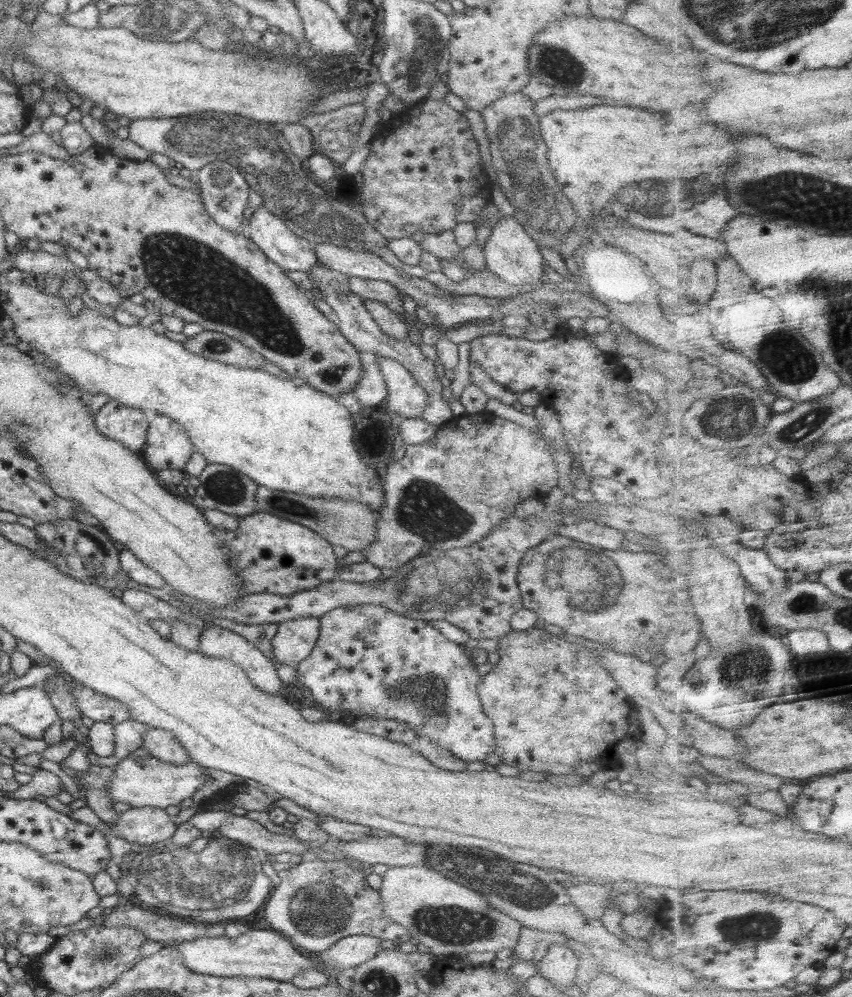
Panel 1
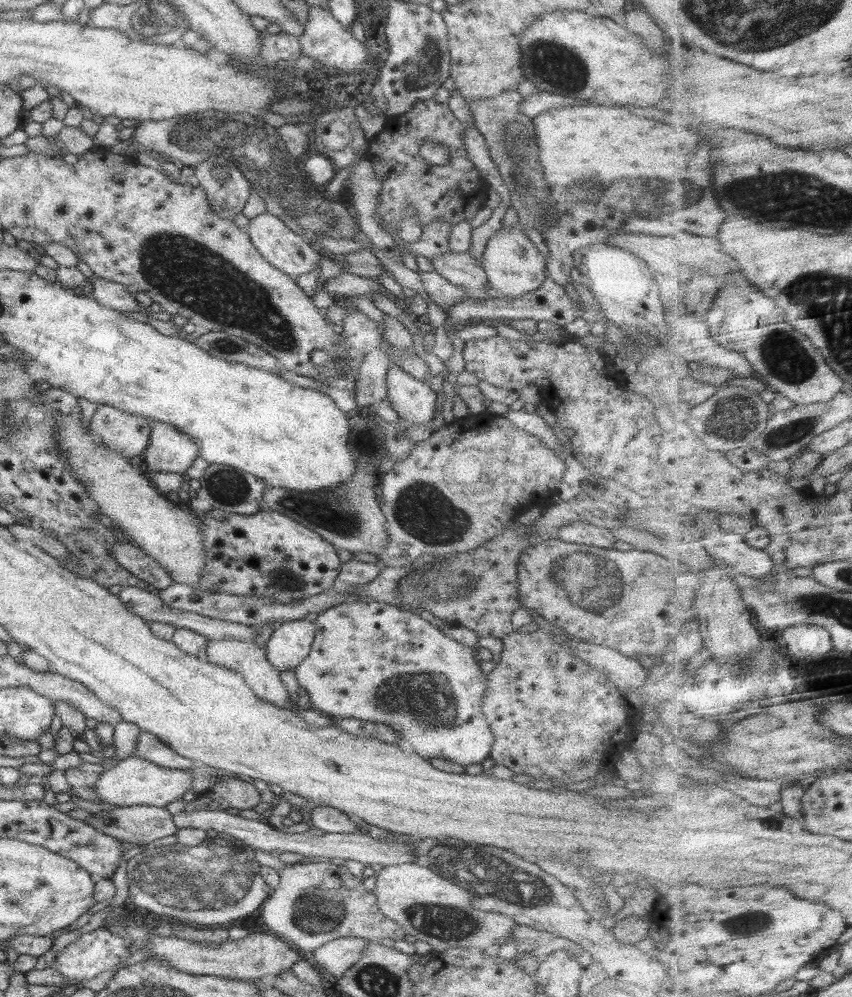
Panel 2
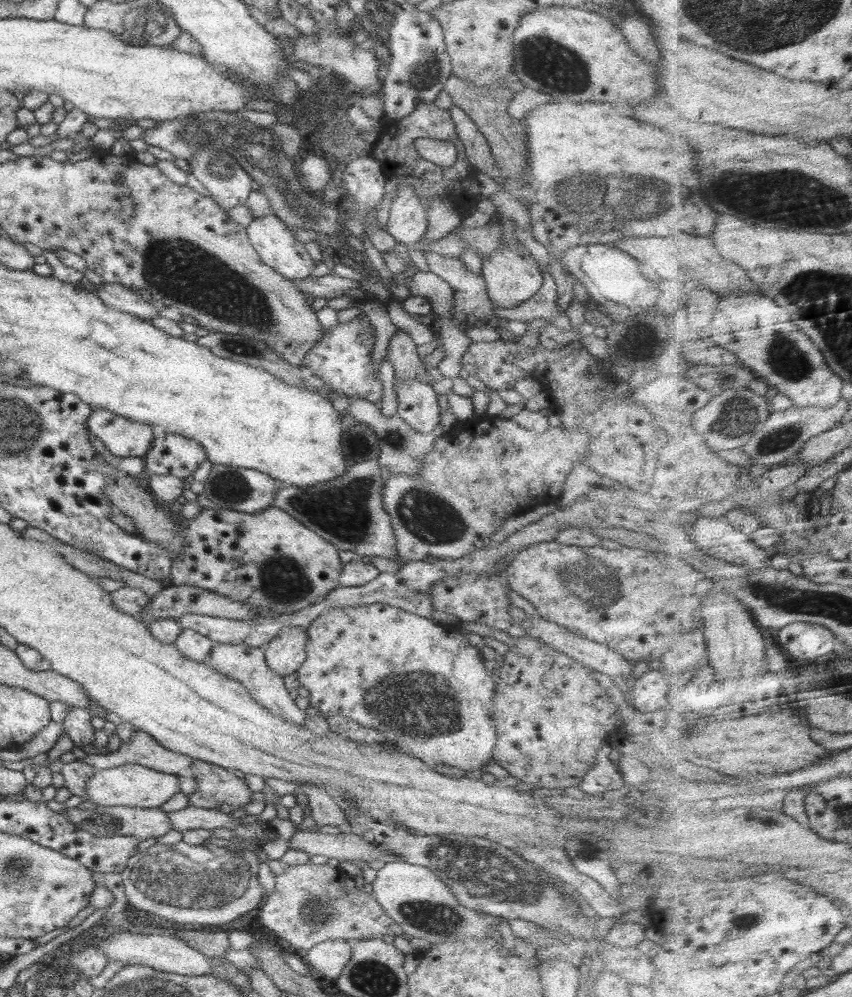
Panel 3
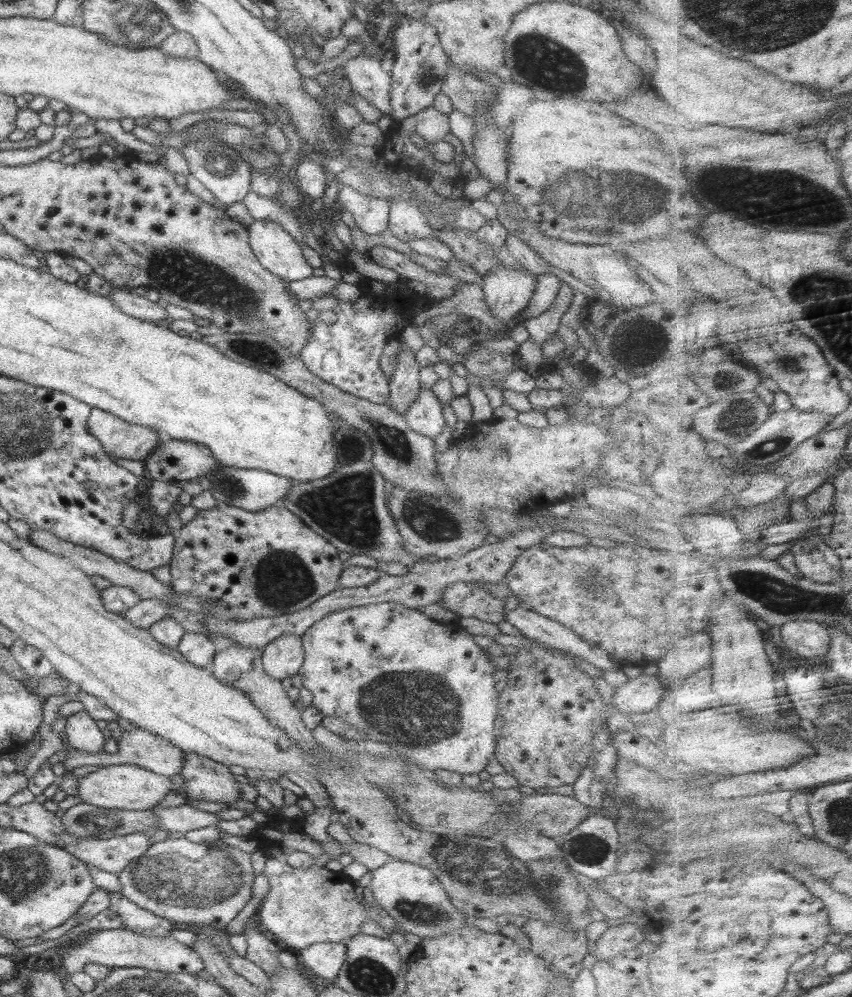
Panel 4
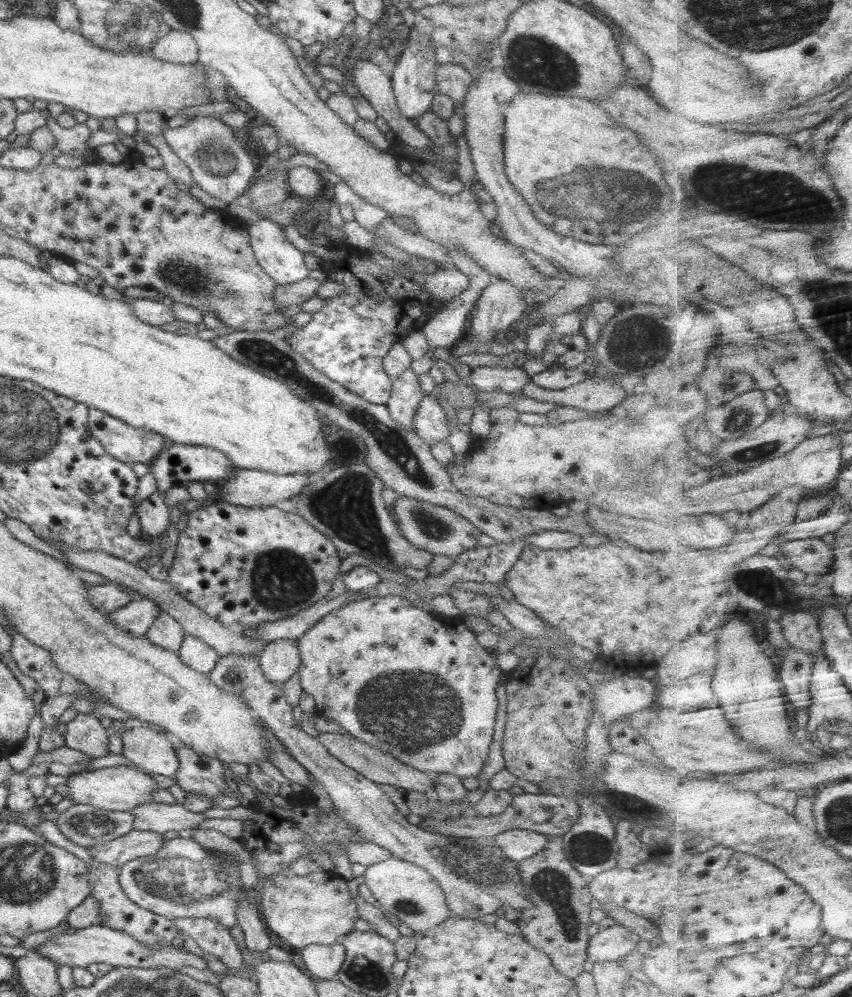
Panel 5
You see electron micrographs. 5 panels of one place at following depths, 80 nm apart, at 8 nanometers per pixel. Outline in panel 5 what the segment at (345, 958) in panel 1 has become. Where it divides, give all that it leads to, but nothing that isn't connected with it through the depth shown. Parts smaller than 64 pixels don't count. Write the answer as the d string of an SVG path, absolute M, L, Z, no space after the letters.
M334 943L330 945L309 944L299 954L304 962L304 970L312 977L321 979L336 978L345 959L344 945Z

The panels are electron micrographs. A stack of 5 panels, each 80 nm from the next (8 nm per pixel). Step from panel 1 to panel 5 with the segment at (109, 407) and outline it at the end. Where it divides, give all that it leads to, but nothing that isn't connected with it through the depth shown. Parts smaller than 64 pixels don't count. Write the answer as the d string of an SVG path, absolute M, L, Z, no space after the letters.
M89 407L88 430L99 440L104 450L125 463L143 462L152 458L168 446L161 434L143 428L134 428L119 418Z

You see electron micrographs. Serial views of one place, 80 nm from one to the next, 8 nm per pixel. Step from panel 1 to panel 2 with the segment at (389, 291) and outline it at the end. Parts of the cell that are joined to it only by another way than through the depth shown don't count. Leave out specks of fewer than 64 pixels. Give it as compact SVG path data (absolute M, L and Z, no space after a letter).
M343 273L336 278L330 278L323 282L323 290L330 296L356 297L366 296L371 297L374 293L380 293L382 284L378 279L370 279L367 277L356 276L351 273Z

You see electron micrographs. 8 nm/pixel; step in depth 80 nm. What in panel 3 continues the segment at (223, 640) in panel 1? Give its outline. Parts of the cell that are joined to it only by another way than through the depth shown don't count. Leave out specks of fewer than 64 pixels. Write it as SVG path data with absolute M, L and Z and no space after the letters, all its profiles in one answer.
M217 643L210 651L208 664L212 668L215 668L220 674L237 680L254 697L254 700L258 702L259 705L262 705L276 716L283 718L282 722L290 722L292 726L298 727L304 727L304 724L306 724L305 710L301 710L296 706L294 699L289 695L288 690L286 690L284 686L282 677L268 668L265 661L264 649L262 647L251 647L244 643Z

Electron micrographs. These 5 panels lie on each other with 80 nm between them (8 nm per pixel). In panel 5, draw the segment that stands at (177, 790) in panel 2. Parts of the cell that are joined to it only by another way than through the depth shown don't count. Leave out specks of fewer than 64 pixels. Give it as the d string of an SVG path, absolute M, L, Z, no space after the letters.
M116 766L76 773L72 778L67 778L64 786L68 786L66 798L72 800L74 804L91 805L106 811L129 812L138 805L152 801L152 793L154 793L156 784L156 781L141 769Z

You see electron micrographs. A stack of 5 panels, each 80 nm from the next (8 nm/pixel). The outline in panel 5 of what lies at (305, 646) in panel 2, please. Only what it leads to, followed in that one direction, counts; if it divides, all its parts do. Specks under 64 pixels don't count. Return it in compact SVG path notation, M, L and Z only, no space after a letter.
M285 638L266 643L258 659L264 676L280 686L299 672L301 663L297 641Z

